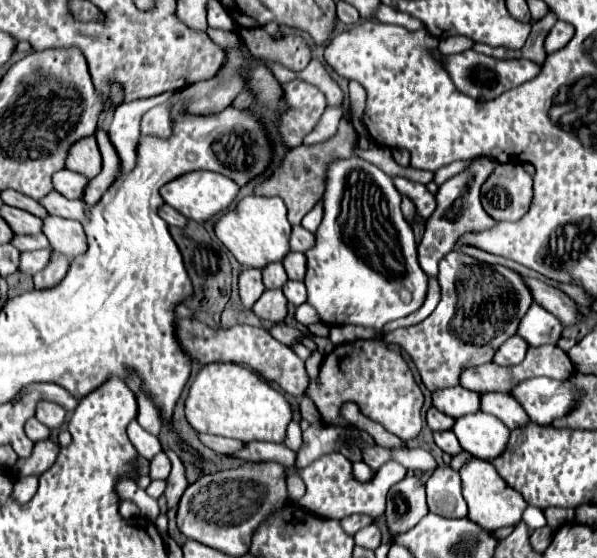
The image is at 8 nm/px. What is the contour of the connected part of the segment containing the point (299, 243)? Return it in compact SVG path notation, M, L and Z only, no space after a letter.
M293 226L293 232L291 232L291 250L305 254L313 246L315 246L315 236L309 230L305 230L303 226Z

